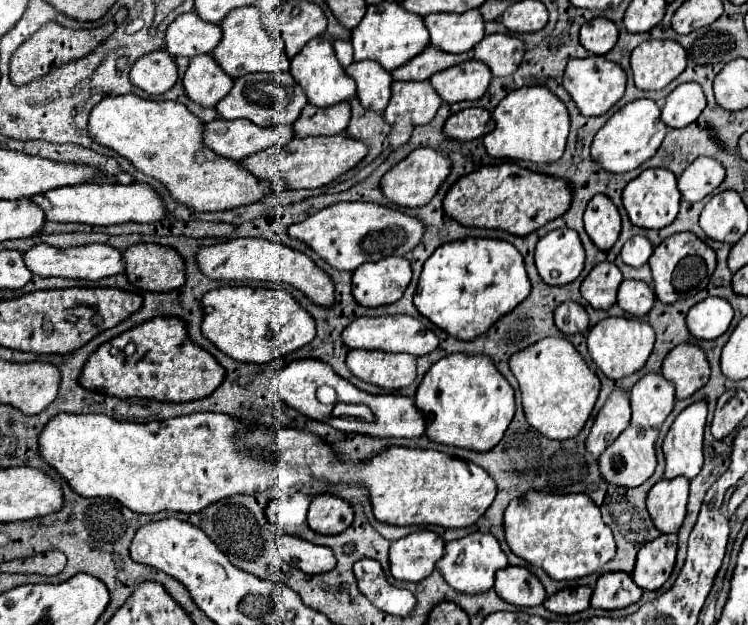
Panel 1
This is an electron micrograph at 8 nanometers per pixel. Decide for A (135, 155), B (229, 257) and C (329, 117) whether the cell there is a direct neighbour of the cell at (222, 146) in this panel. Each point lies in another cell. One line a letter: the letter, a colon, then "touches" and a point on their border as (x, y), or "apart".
A: touches (213, 150)
B: apart
C: touches (292, 130)

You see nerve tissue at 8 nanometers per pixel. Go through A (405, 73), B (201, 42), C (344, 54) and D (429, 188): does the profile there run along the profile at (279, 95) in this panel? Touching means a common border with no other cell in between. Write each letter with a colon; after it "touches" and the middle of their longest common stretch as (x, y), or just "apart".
A: apart
B: apart
C: apart
D: apart

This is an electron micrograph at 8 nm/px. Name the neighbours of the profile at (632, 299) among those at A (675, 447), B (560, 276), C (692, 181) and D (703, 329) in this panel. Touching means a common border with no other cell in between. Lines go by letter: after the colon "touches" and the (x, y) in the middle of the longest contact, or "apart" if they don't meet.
A: apart
B: apart
C: apart
D: apart

